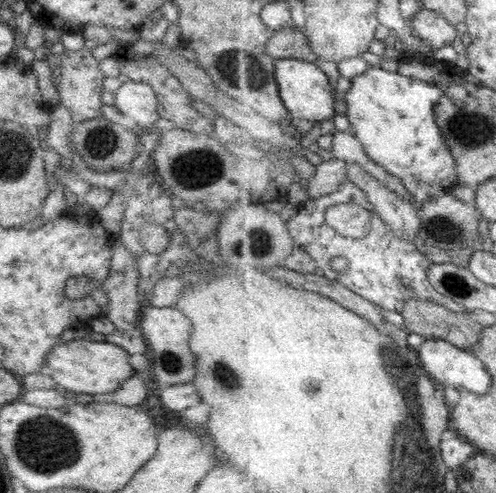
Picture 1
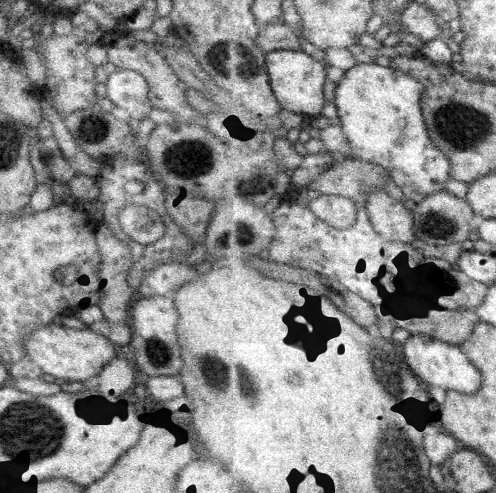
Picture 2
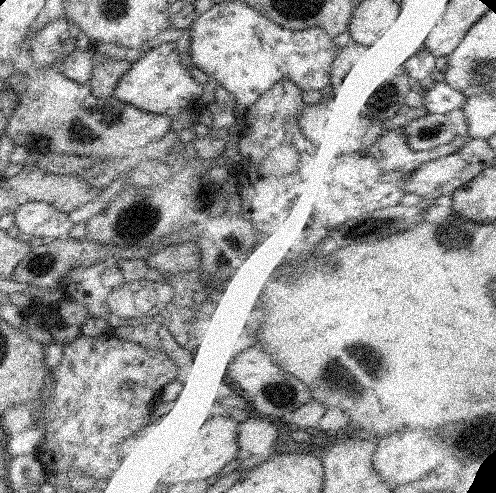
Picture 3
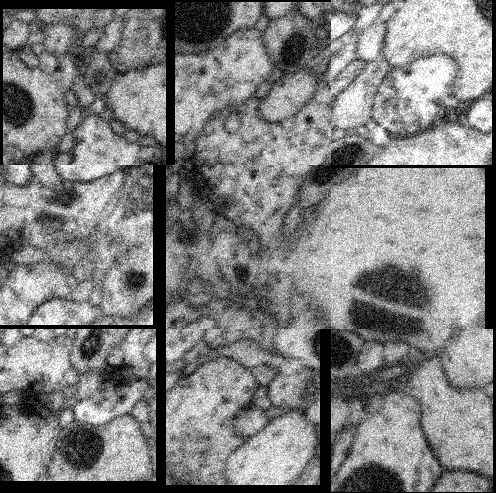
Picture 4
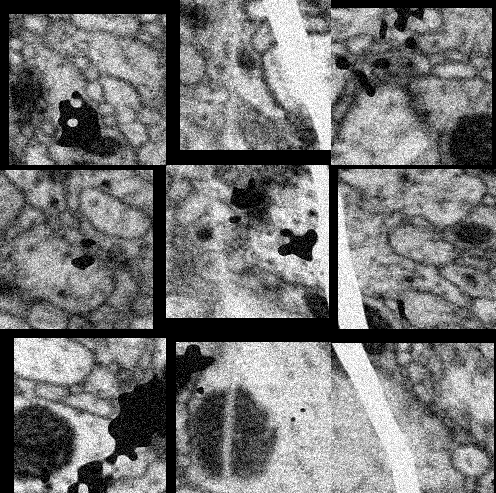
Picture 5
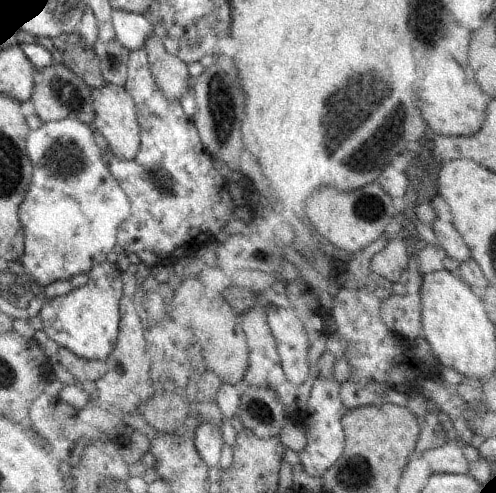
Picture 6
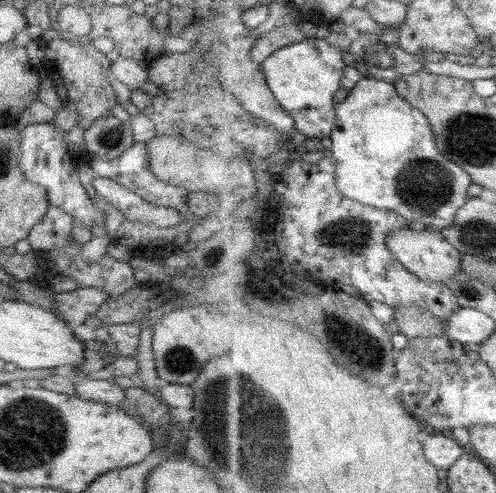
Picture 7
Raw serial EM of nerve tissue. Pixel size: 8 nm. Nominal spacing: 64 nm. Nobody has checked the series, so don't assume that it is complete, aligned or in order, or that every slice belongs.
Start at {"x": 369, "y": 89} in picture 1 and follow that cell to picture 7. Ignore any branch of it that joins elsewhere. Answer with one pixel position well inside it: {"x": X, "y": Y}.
{"x": 387, "y": 154}

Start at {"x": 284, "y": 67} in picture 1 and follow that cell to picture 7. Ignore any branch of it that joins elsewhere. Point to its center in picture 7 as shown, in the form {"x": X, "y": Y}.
{"x": 307, "y": 77}

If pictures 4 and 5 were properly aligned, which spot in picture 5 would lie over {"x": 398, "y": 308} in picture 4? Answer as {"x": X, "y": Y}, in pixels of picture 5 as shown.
{"x": 227, "y": 438}

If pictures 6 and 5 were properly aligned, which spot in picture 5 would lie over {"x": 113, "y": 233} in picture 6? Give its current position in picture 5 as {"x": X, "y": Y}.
{"x": 349, "y": 186}

